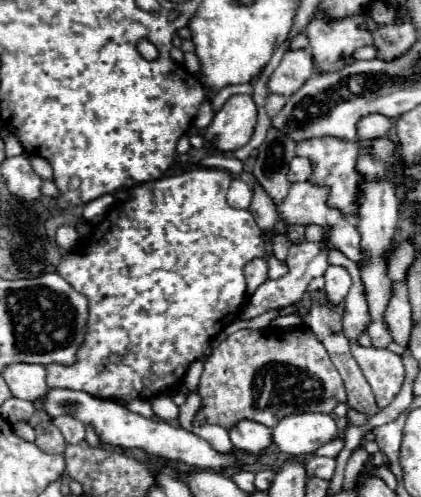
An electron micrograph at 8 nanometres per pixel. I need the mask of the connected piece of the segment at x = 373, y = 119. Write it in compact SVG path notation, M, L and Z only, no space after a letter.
M366 114L358 120L356 128L358 128L356 140L372 142L372 140L388 136L388 132L392 128L392 118L388 118L384 114Z

